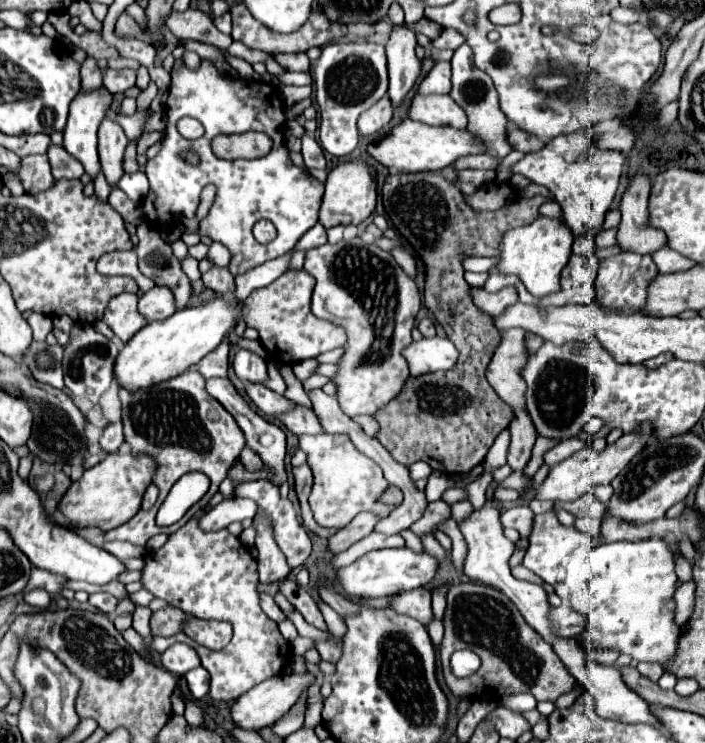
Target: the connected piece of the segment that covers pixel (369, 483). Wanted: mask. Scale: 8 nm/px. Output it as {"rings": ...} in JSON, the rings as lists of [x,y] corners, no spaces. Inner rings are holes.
{"rings":[[[300,435],[300,449],[308,455],[308,467],[314,473],[314,485],[310,493],[310,509],[314,519],[322,527],[346,527],[360,511],[370,511],[378,519],[388,517],[394,511],[394,505],[382,503],[380,497],[388,489],[382,467],[370,457],[362,455],[348,435]]]}

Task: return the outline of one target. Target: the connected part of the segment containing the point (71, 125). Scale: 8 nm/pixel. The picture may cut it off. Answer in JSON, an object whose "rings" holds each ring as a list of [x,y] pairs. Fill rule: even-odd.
{"rings":[[[104,87],[92,93],[78,93],[70,103],[70,115],[64,129],[64,149],[70,151],[86,169],[86,173],[96,179],[100,173],[98,159],[98,127],[112,105],[112,93]]]}

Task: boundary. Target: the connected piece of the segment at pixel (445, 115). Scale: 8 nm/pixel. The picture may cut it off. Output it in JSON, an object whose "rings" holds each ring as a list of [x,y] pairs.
{"rings":[[[414,95],[408,117],[426,125],[450,125],[464,129],[468,119],[462,107],[450,95]]]}

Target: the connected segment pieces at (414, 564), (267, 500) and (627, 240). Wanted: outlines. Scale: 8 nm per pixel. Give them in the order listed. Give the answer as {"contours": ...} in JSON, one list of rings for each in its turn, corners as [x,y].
{"contours":[[[[402,547],[402,549],[370,551],[370,553],[362,555],[358,561],[354,561],[352,565],[346,565],[340,571],[336,571],[336,579],[340,581],[344,595],[376,599],[376,597],[396,595],[396,591],[424,587],[434,579],[436,571],[438,571],[438,561],[432,555],[428,555],[426,551],[414,553],[412,549]]],[[[250,481],[250,483],[242,483],[236,487],[236,497],[250,497],[258,503],[258,509],[262,509],[274,523],[274,535],[276,535],[276,543],[278,547],[284,551],[288,565],[292,569],[304,565],[304,561],[308,559],[310,551],[312,551],[312,541],[308,537],[306,527],[300,523],[298,519],[298,511],[294,509],[294,505],[290,503],[290,499],[282,499],[278,493],[278,487],[274,487],[270,481]]],[[[638,173],[620,201],[622,223],[618,229],[618,245],[642,255],[652,255],[666,247],[666,233],[648,227],[648,195],[650,179],[646,173]]]]}

